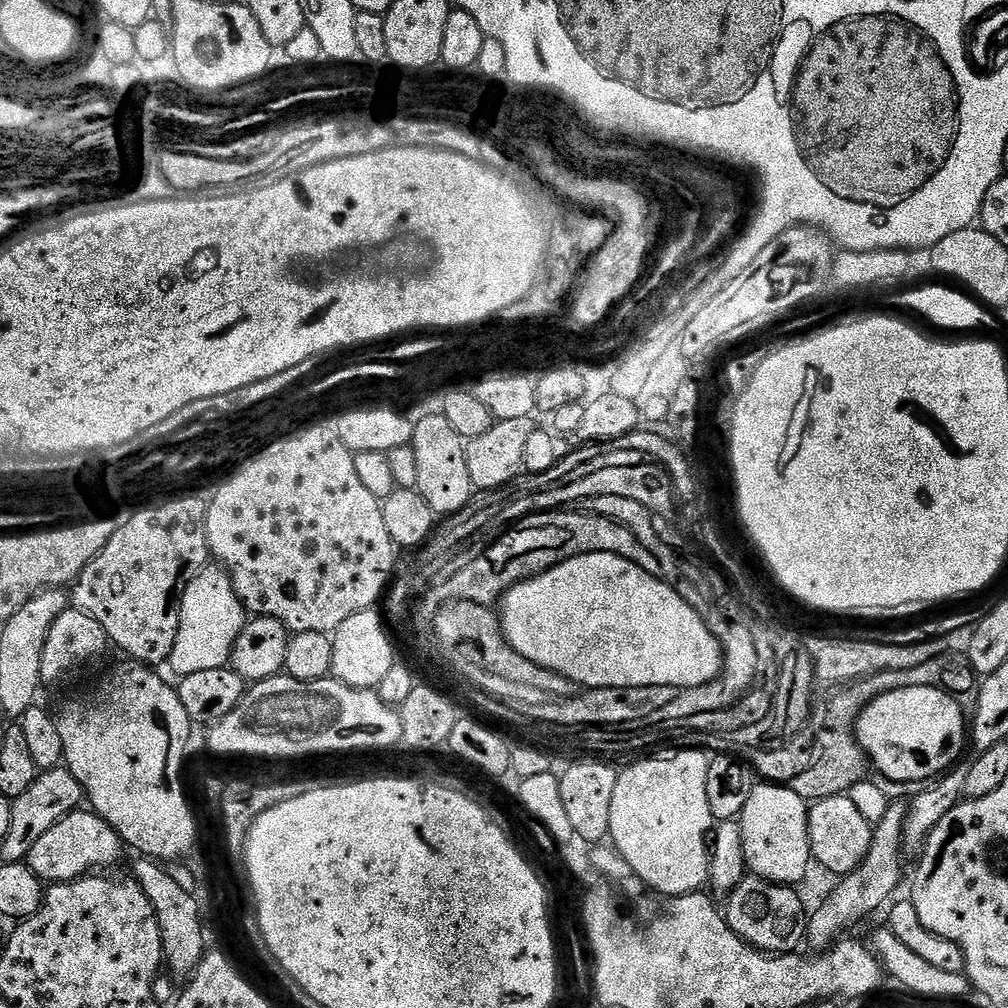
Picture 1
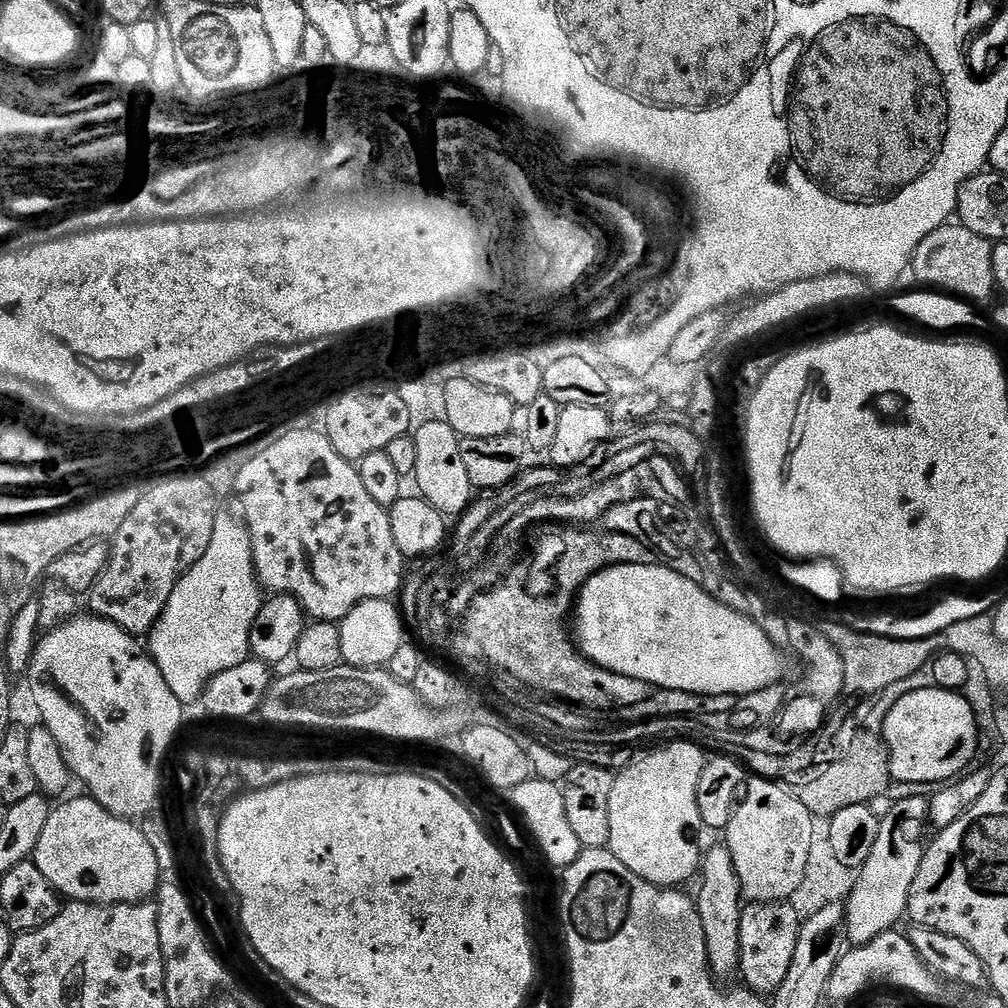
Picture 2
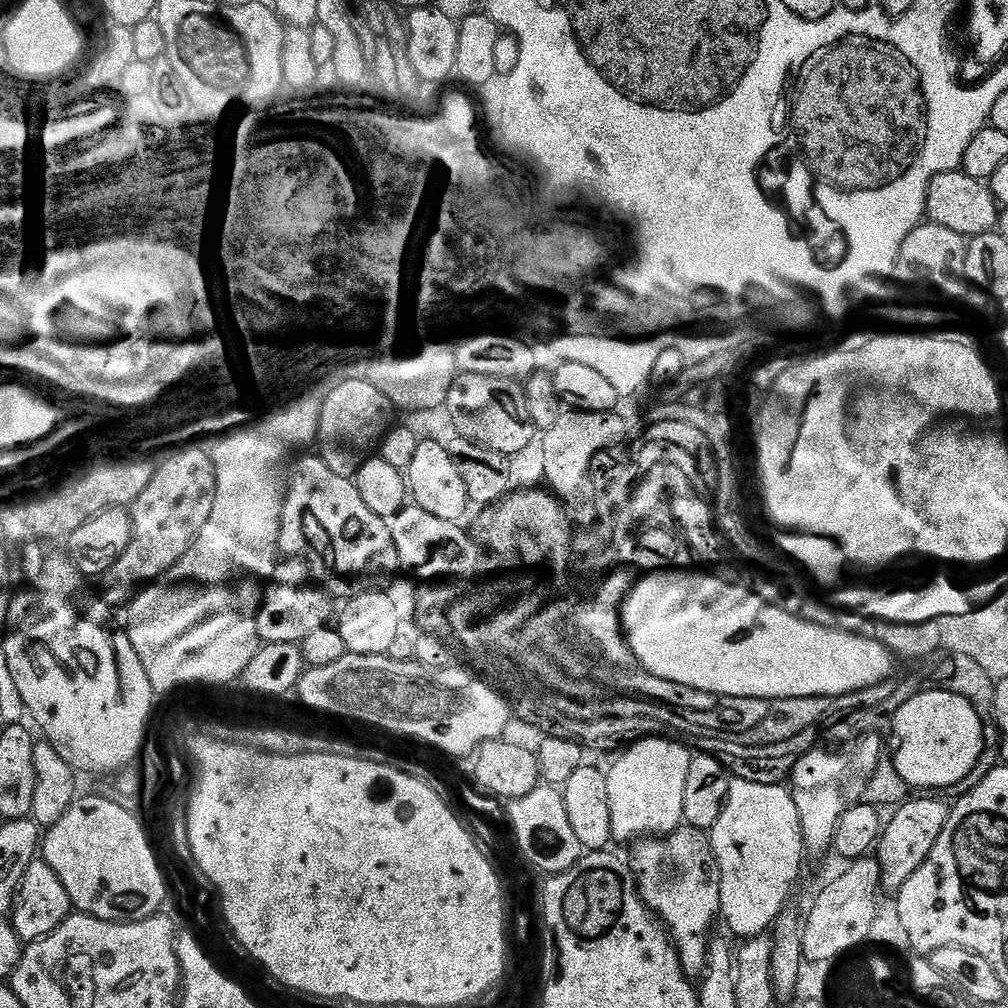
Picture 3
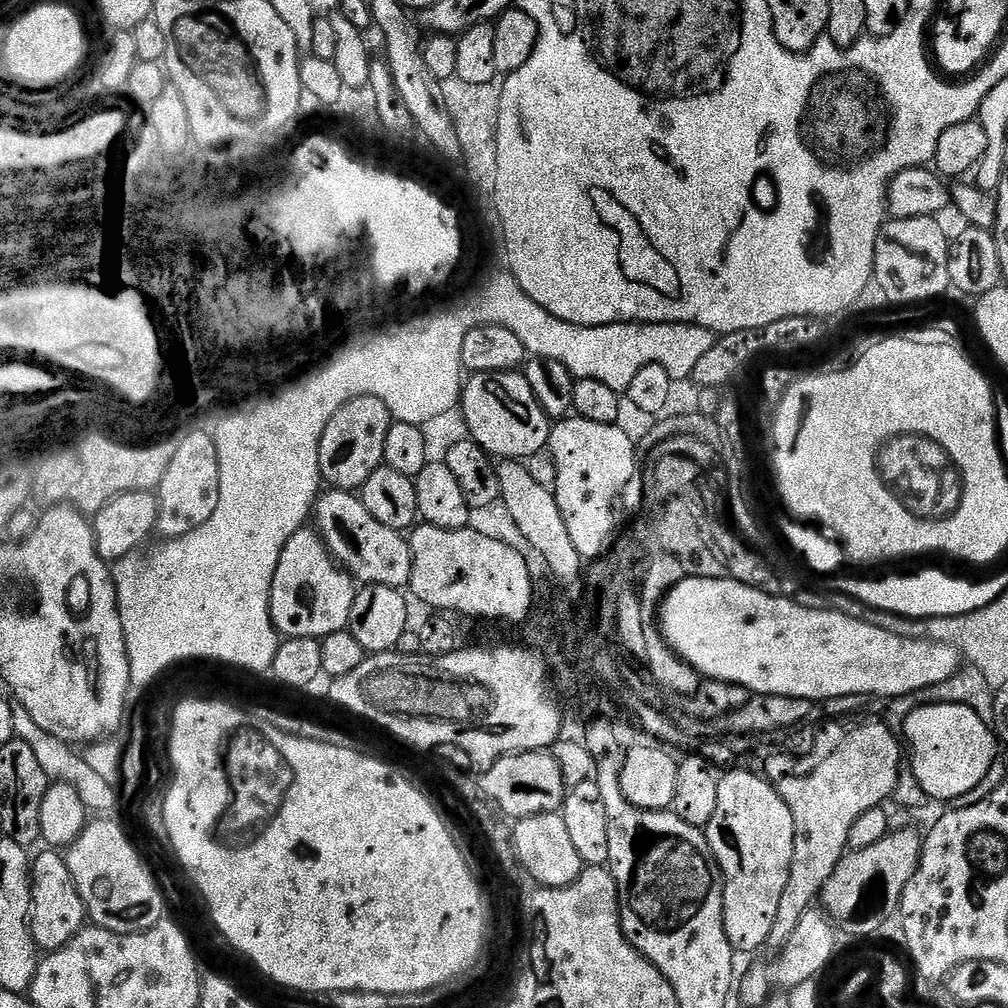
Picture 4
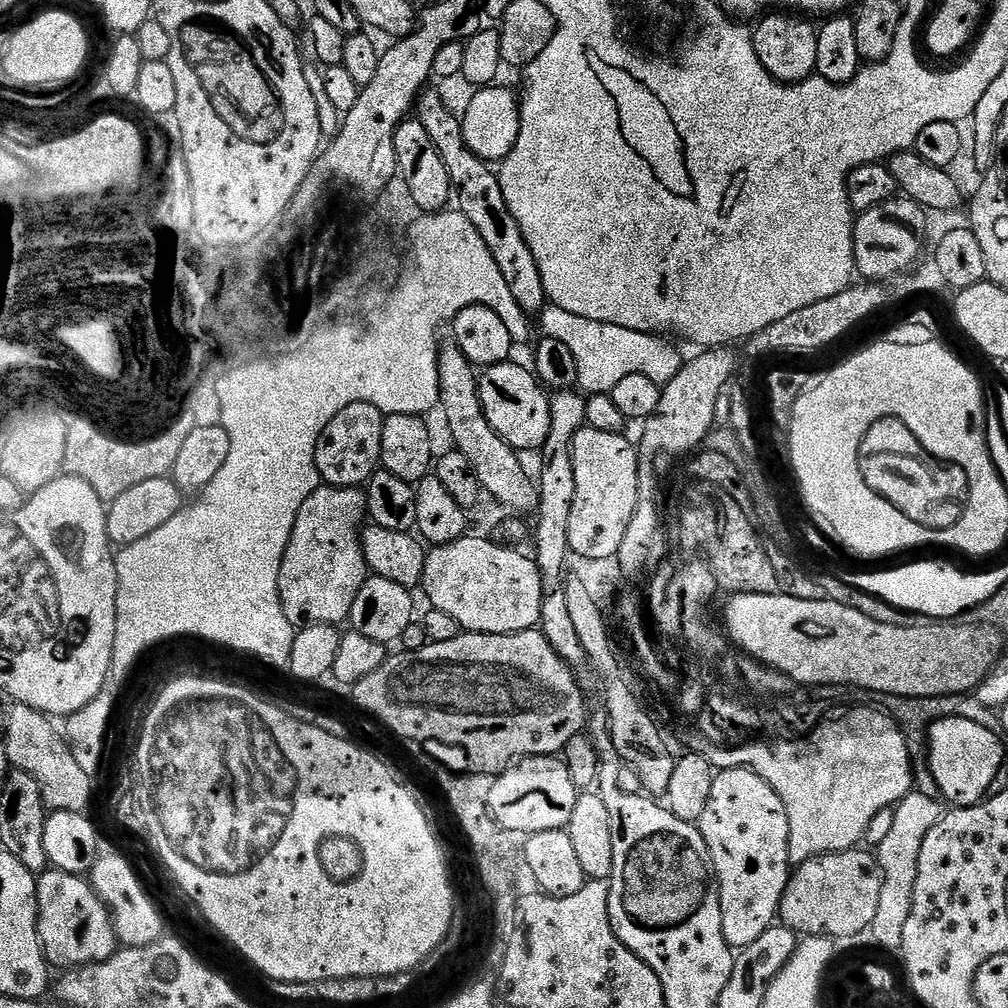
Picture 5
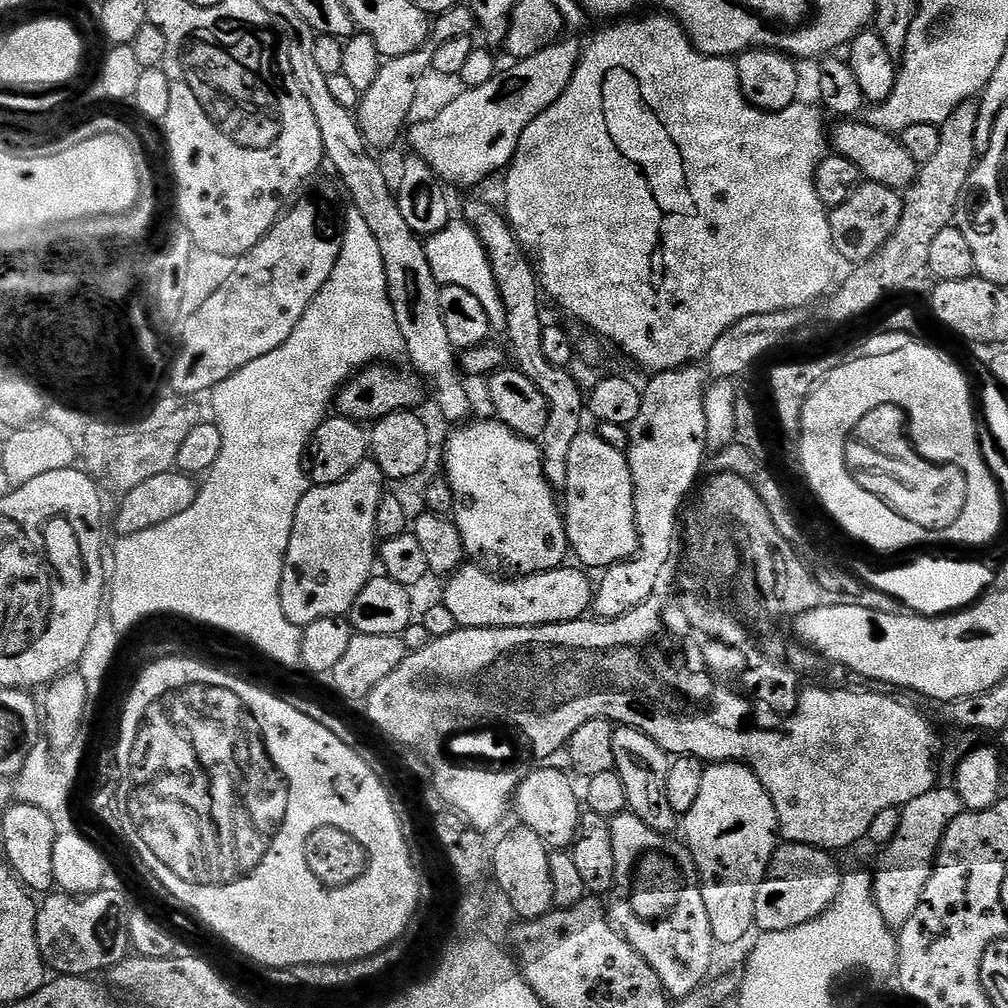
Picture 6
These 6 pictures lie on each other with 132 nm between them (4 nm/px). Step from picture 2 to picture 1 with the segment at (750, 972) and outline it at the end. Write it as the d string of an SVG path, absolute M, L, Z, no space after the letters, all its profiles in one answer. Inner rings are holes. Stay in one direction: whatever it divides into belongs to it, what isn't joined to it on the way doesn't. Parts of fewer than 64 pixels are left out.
M748 874L734 891L727 893L726 900L726 919L730 930L737 932L746 943L773 954L794 952L801 947L799 944L802 944L808 930L809 913L795 887Z

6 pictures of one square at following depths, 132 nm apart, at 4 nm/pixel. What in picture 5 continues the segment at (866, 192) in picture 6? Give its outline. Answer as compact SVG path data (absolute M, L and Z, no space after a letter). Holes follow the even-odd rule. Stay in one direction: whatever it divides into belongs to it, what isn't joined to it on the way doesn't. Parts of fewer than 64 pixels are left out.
M893 198L886 204L880 204L859 213L852 225L854 234L854 258L859 275L888 276L900 271L906 264L912 264L912 256L916 256L916 242L921 238L920 205L904 198Z

